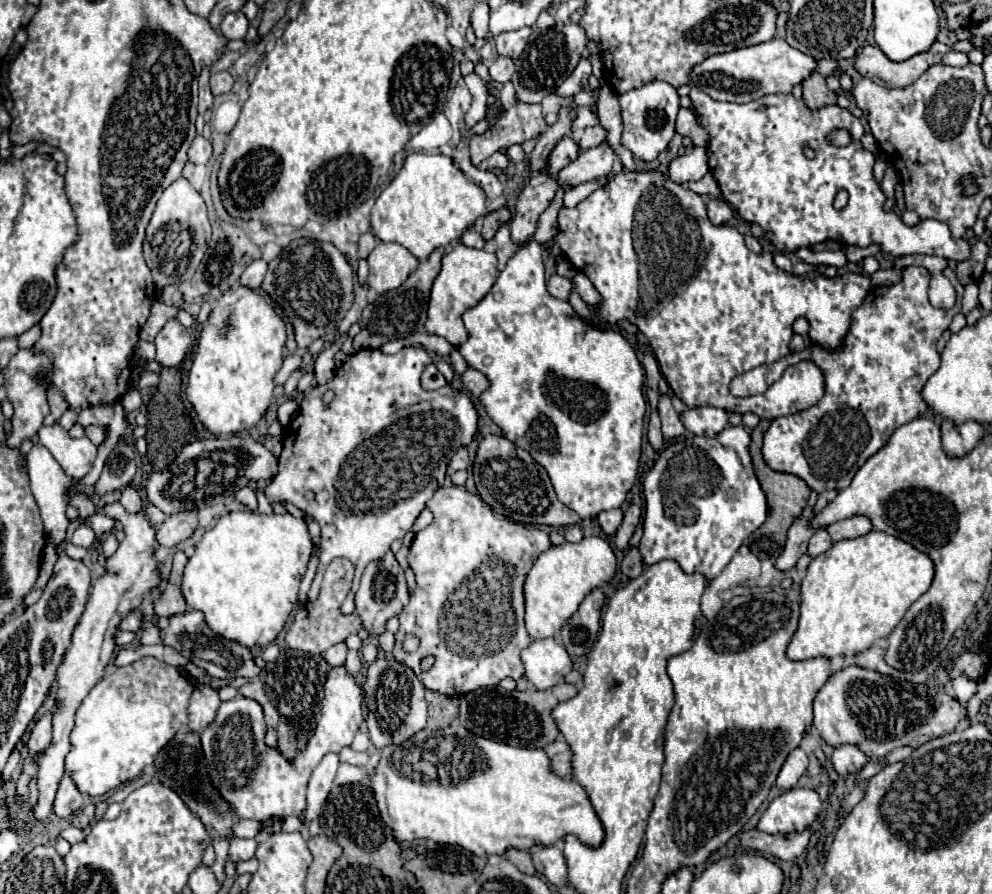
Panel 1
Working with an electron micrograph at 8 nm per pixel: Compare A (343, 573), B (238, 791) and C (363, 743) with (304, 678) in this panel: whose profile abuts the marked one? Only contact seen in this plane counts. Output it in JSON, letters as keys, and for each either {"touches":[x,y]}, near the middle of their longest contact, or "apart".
{"A":{"touches":[304,651]},"B":{"touches":[314,724]},"C":"apart"}

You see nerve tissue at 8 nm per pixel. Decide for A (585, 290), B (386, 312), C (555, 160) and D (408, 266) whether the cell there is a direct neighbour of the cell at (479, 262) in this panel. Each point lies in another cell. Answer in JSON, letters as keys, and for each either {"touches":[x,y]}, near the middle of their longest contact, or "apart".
{"A":"apart","B":{"touches":[430,291]},"C":"apart","D":"apart"}

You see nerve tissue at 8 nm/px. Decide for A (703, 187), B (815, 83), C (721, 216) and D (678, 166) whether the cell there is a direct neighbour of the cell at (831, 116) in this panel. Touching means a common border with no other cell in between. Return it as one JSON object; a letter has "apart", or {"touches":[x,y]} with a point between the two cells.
{"A":{"touches":[717,182]},"B":{"touches":[818,108]},"C":{"touches":[727,202]},"D":{"touches":[707,159]}}

